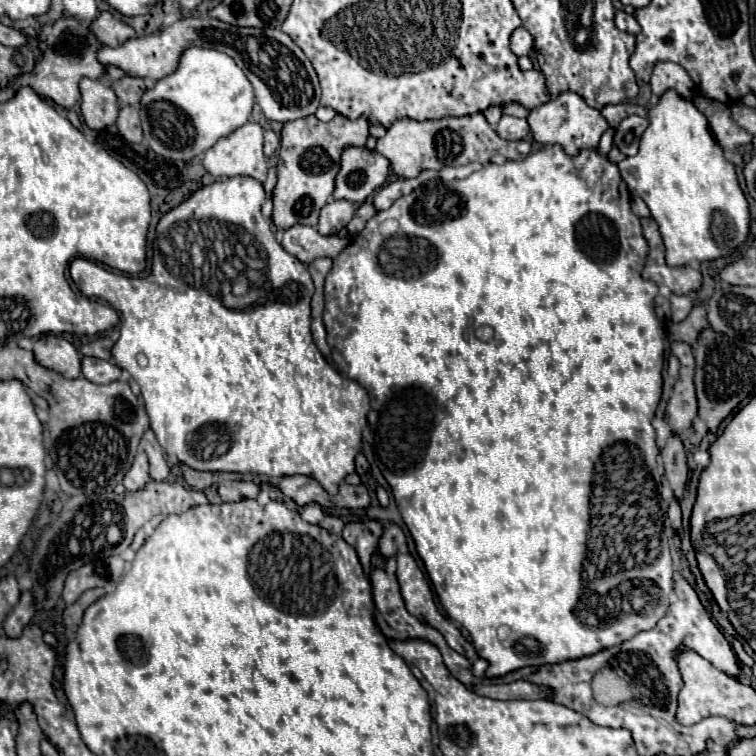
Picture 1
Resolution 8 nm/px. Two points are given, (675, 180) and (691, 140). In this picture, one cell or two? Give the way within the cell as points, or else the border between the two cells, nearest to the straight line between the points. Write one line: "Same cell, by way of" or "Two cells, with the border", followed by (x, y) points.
Same cell, by way of (682, 160)

